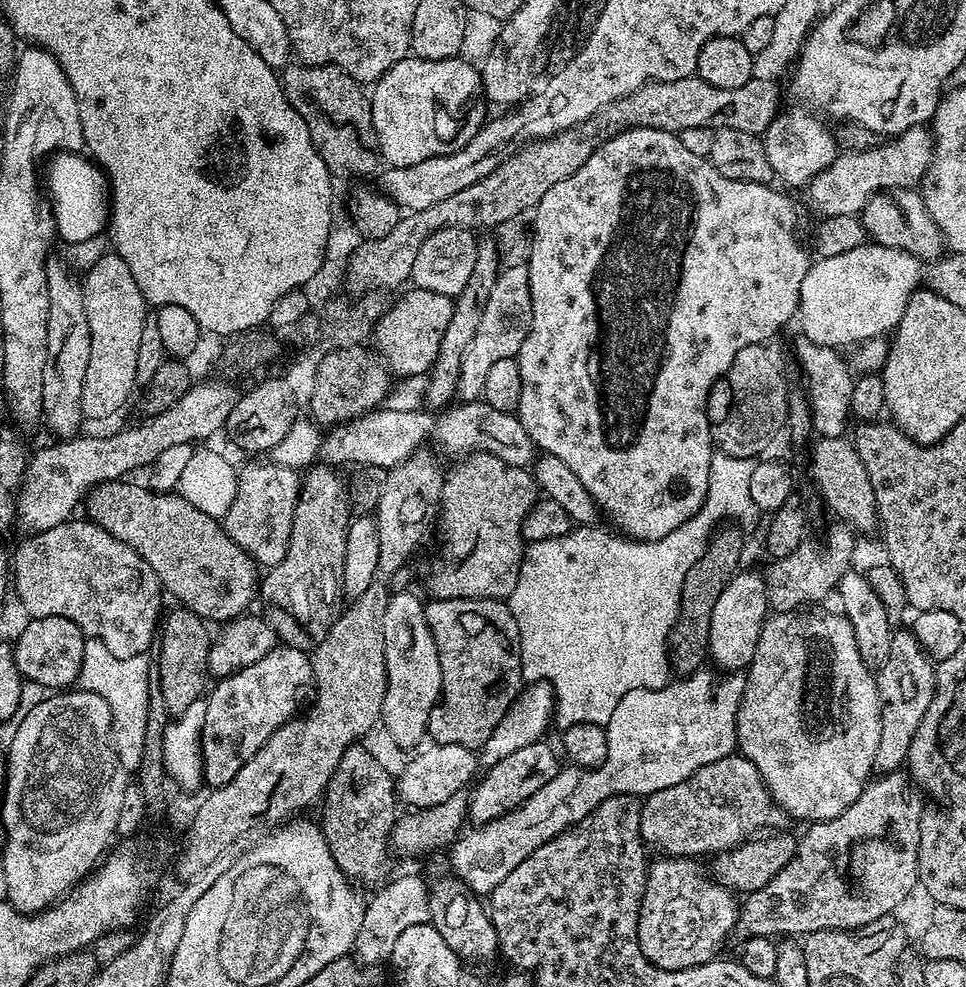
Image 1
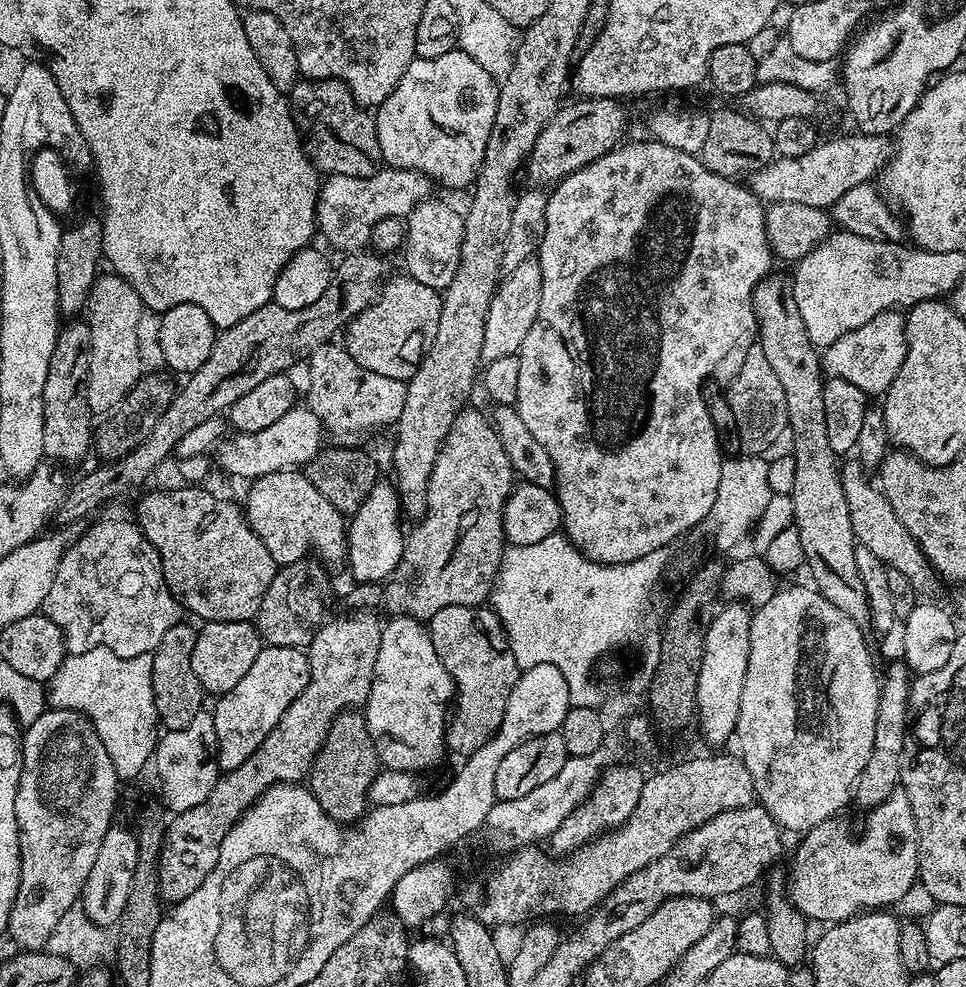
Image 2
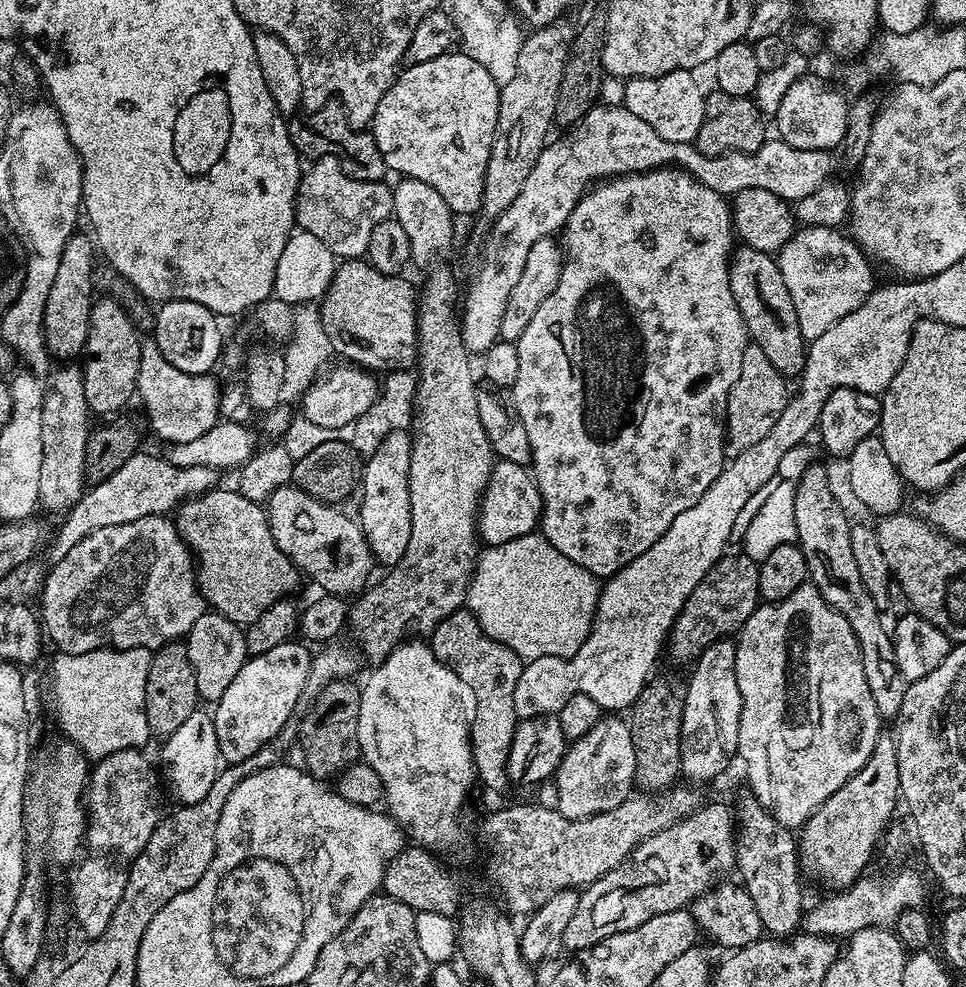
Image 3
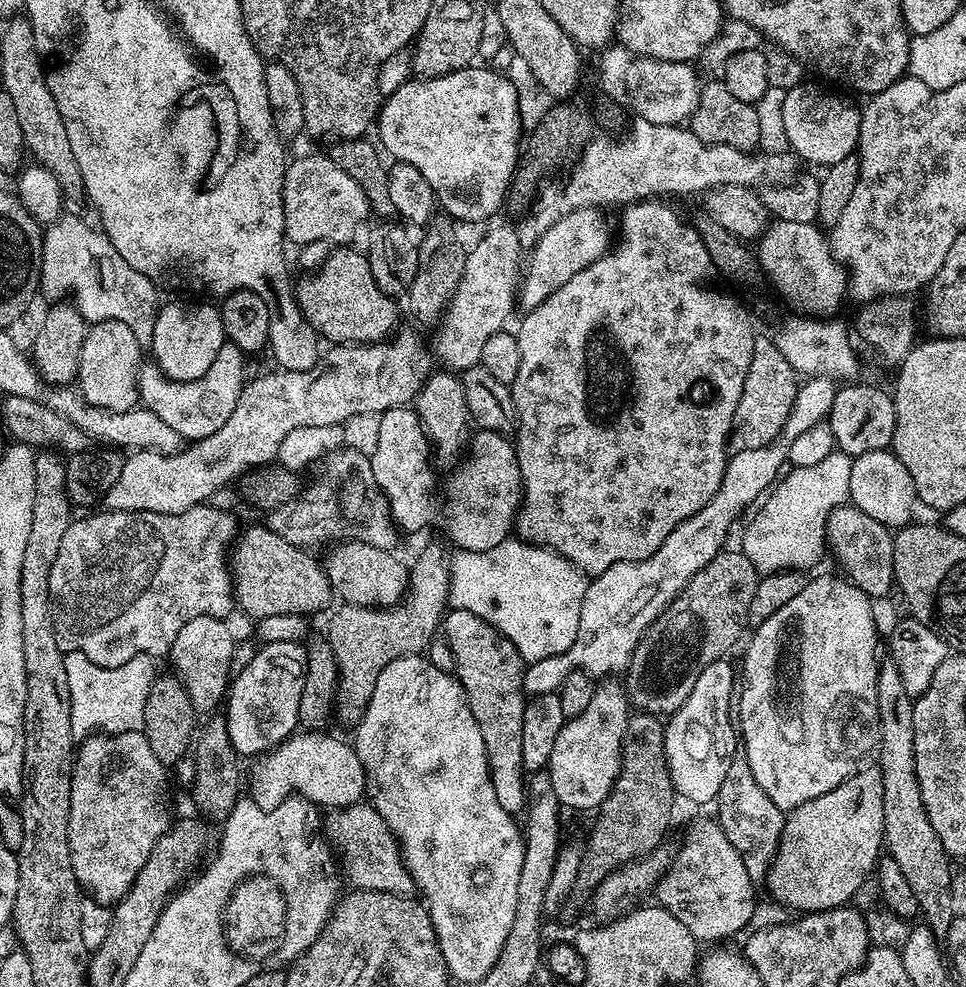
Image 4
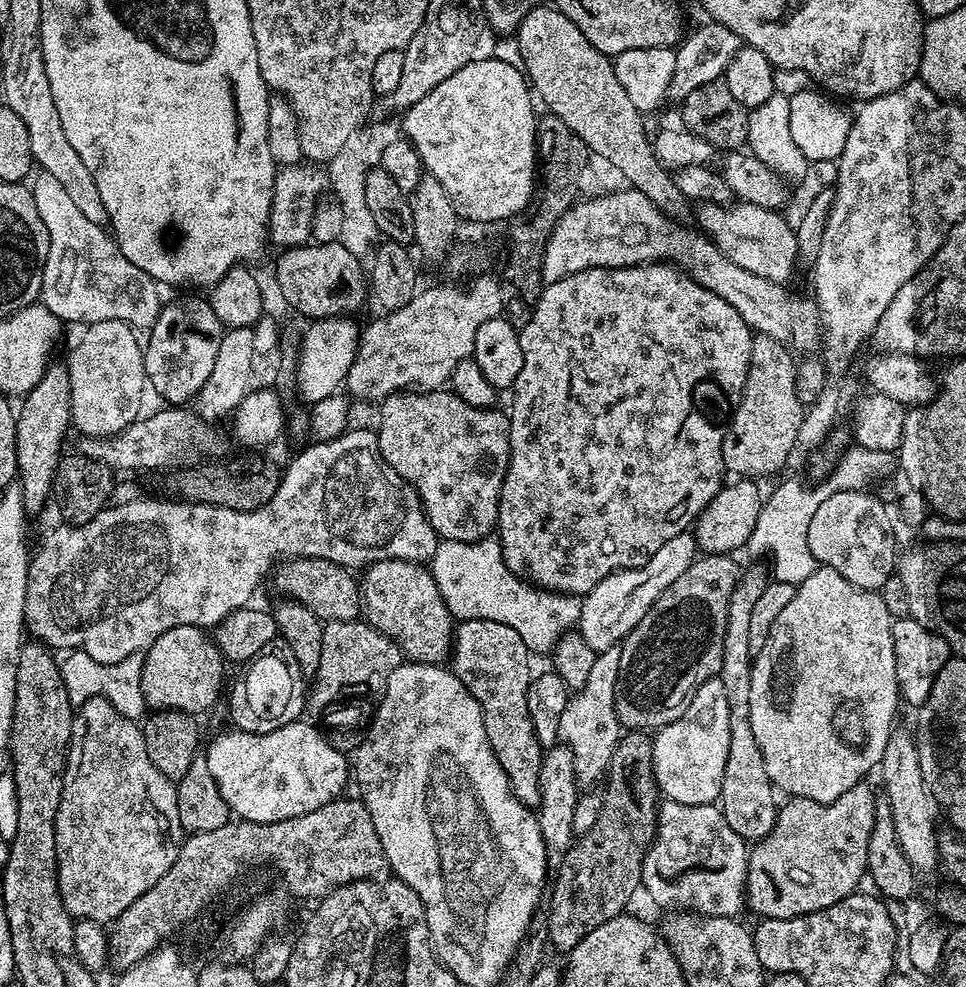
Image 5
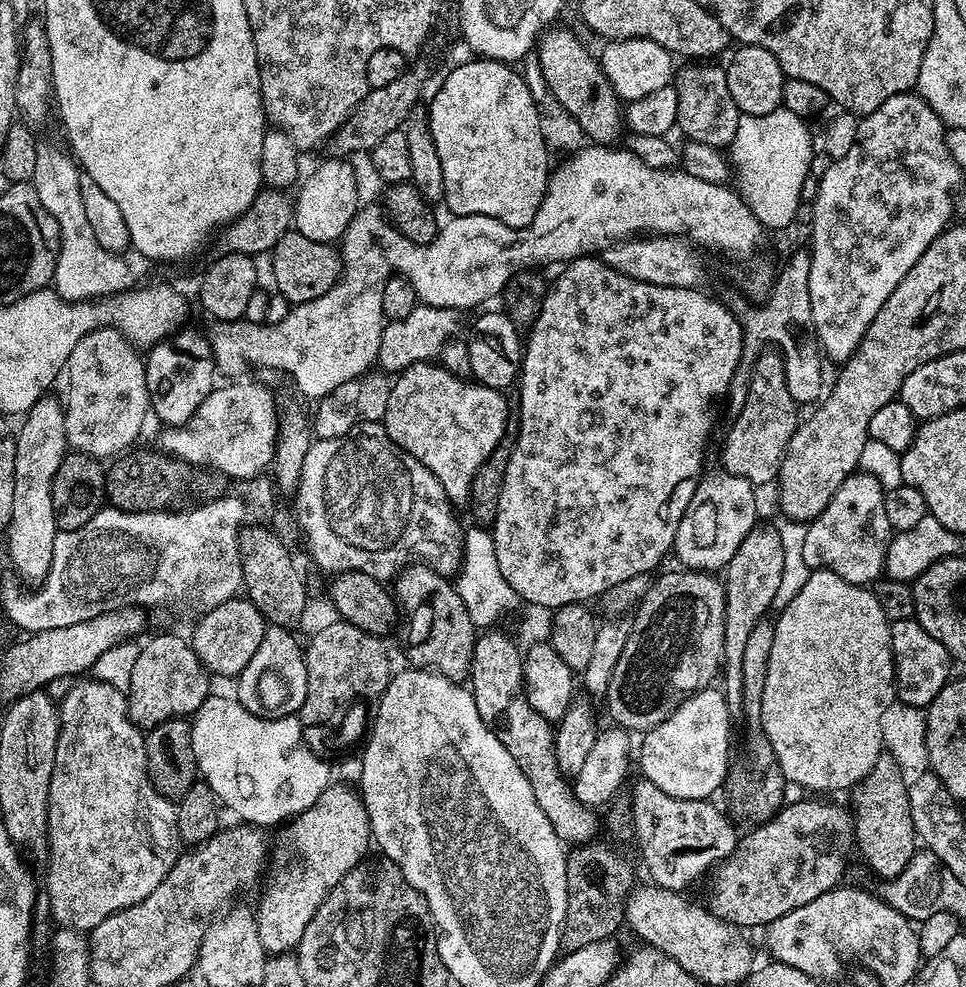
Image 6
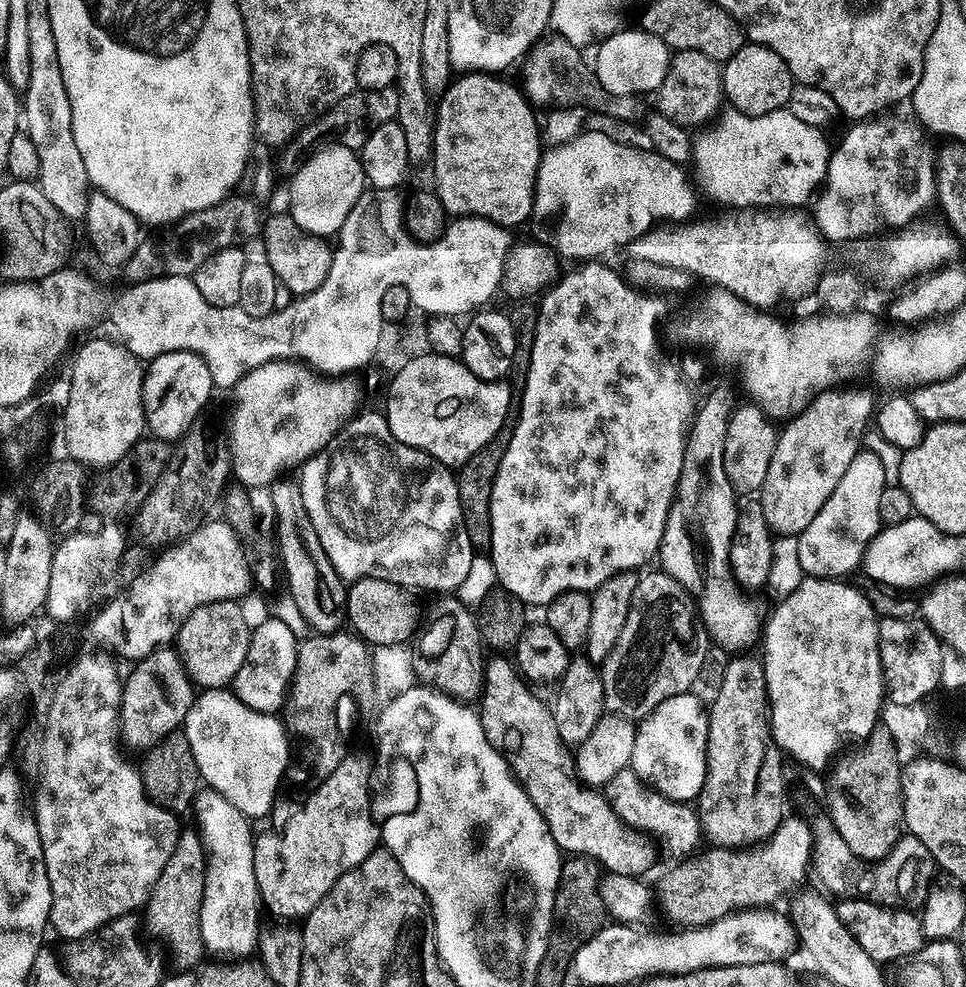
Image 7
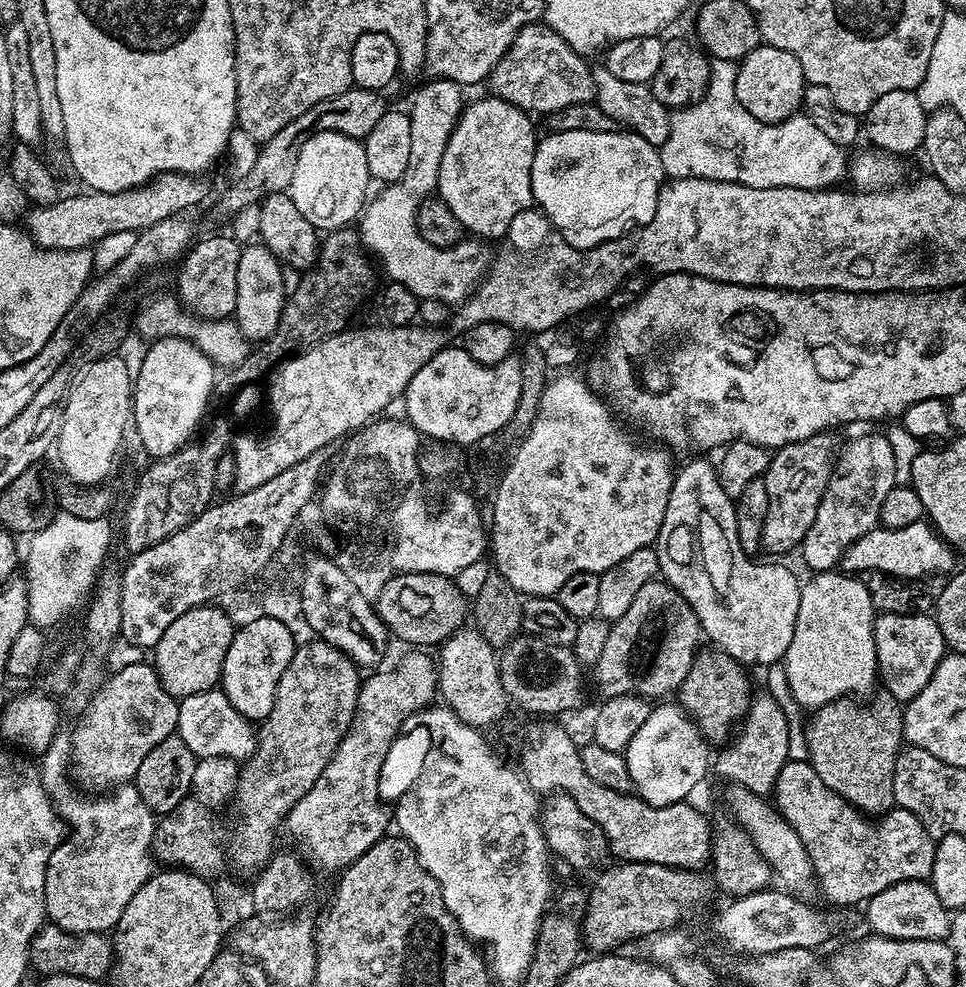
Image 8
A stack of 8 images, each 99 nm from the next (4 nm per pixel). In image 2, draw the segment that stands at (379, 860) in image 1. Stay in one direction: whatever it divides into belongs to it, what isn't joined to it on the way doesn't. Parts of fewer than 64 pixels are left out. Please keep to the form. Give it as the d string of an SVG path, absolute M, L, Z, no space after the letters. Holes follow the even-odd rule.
M345 710L331 724L326 742L308 775L308 788L323 812L343 824L352 824L367 811L369 788L380 771L379 756L364 716Z

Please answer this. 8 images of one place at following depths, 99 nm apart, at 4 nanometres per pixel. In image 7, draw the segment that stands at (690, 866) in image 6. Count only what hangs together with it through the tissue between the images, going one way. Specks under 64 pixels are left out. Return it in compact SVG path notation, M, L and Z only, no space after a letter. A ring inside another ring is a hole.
M631 766L620 770L609 781L603 784L602 795L608 800L608 805L623 820L643 830L645 833L668 836L676 848L681 848L684 854L691 853L702 840L700 818L697 809L691 803L671 800L660 792L648 787Z

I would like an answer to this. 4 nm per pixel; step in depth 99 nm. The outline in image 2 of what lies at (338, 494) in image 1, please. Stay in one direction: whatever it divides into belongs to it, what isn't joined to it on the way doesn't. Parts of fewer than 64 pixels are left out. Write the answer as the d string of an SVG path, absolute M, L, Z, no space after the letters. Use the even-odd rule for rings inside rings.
M305 558L283 565L277 571L270 590L262 598L262 606L254 618L261 641L268 646L307 649L316 631L325 623L324 603L328 600L328 572L319 559Z

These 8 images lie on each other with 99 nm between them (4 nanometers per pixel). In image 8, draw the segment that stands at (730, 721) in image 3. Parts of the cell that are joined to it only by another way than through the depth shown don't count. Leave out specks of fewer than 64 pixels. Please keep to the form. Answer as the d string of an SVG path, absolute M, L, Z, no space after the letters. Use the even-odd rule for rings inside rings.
M679 703L657 704L650 708L649 717L630 738L622 755L635 795L650 806L661 808L687 801L688 795L703 782L704 775L710 772L710 745Z

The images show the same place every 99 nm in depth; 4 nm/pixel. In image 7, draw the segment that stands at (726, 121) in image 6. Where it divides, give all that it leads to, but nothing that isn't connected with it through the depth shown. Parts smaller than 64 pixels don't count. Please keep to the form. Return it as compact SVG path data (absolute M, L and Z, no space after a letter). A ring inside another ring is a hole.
M698 50L673 51L672 61L666 70L666 78L662 78L662 86L654 93L654 100L656 100L655 111L670 118L670 122L680 124L689 130L705 125L721 109L724 100L724 78L721 65L715 60L706 58L706 54Z

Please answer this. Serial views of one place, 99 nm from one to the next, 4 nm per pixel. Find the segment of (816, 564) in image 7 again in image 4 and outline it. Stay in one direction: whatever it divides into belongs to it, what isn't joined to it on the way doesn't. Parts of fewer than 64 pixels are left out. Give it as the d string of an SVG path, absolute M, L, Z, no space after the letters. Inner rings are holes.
M851 503L842 504L832 511L827 520L823 521L823 525L827 547L831 555L833 552L837 562L844 567L843 575L870 598L877 598L876 596L884 598L892 584L896 582L893 533L890 529L874 521Z

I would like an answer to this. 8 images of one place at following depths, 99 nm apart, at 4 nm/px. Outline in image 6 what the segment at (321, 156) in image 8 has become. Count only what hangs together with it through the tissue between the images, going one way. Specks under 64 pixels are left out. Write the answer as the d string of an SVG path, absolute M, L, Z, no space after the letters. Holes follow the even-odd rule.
M338 158L327 159L326 163L320 165L302 184L303 182L299 185L301 188L294 200L295 229L311 241L339 241L360 204L351 163Z

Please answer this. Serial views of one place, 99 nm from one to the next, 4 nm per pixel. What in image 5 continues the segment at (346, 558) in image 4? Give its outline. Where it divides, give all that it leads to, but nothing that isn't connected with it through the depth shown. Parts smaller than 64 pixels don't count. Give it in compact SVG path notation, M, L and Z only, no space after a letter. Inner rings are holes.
M379 560L367 565L362 575L358 583L363 619L389 636L409 661L443 665L452 651L454 617L431 571L414 560Z

